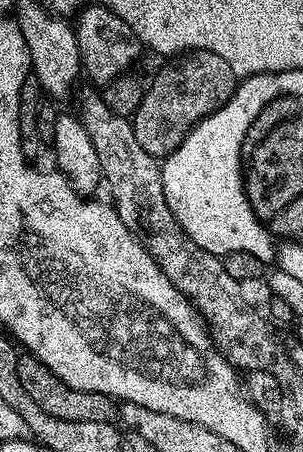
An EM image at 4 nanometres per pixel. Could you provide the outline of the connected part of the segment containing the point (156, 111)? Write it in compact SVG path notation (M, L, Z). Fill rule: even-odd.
M197 50L172 58L155 77L151 87L144 92L141 105L132 116L134 139L140 142L141 149L158 159L164 159L175 152L188 133L206 116L227 104L239 84L239 77L233 73L232 66L217 53Z

